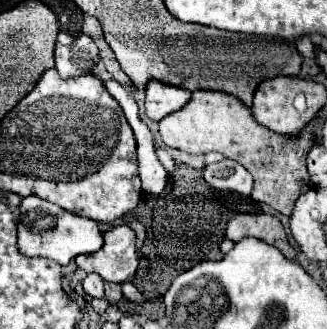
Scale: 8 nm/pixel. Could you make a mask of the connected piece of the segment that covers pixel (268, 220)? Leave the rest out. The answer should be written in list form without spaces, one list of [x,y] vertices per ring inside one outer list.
[[[238,213],[228,221],[226,237],[232,241],[240,241],[244,237],[260,237],[266,243],[278,247],[288,259],[294,259],[296,251],[288,243],[286,231],[276,215],[270,213]]]

